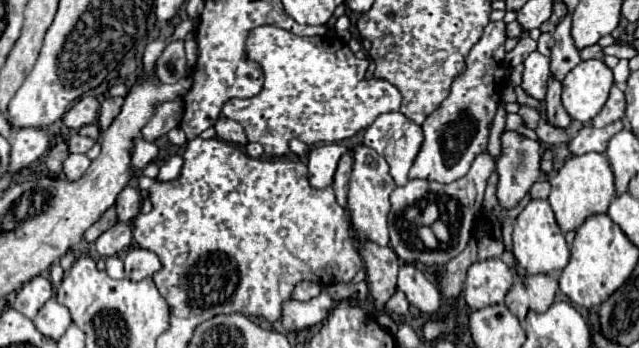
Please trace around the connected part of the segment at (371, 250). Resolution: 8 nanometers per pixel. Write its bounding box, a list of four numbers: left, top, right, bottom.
[359,240,401,306]

